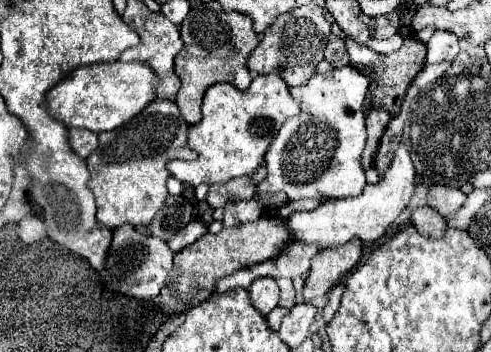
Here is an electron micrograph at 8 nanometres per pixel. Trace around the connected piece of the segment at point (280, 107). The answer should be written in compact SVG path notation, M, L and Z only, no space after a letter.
M275 72L255 76L247 90L239 90L233 84L227 84L227 82L217 82L217 84L213 84L205 90L203 118L197 124L191 124L189 130L187 130L187 136L189 136L187 144L189 144L191 150L195 150L199 154L197 160L193 160L193 162L169 160L169 172L179 182L185 182L185 184L191 184L191 186L227 182L231 178L251 174L263 164L263 156L265 156L269 144L273 142L273 138L277 136L281 124L287 118L293 118L297 114L299 114L299 104L289 94L289 86L283 82L283 78L279 78L279 74L275 74Z

